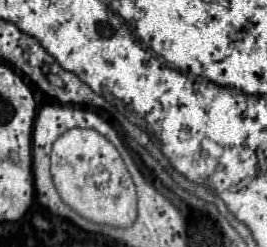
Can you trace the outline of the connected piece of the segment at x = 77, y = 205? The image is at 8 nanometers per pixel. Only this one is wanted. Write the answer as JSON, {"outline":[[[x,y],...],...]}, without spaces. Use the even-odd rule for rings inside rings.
{"outline":[[[72,128],[64,132],[52,148],[52,178],[62,200],[80,216],[112,226],[130,226],[136,218],[136,190],[128,168],[116,146],[100,132],[90,128]]]}

